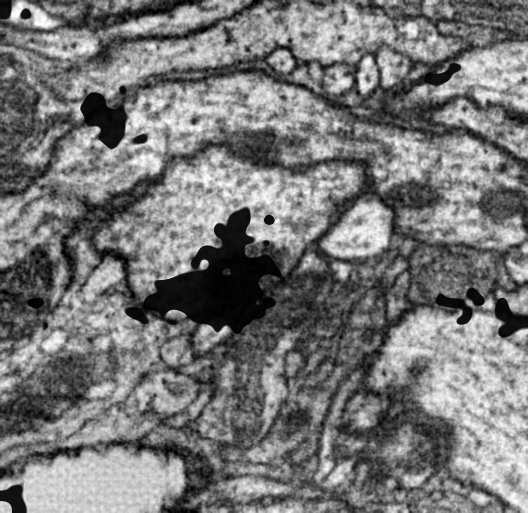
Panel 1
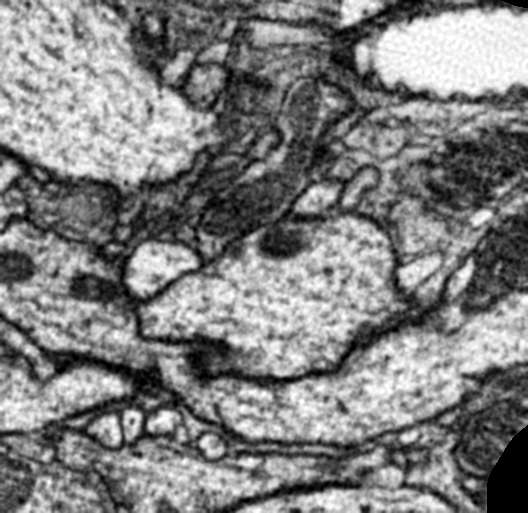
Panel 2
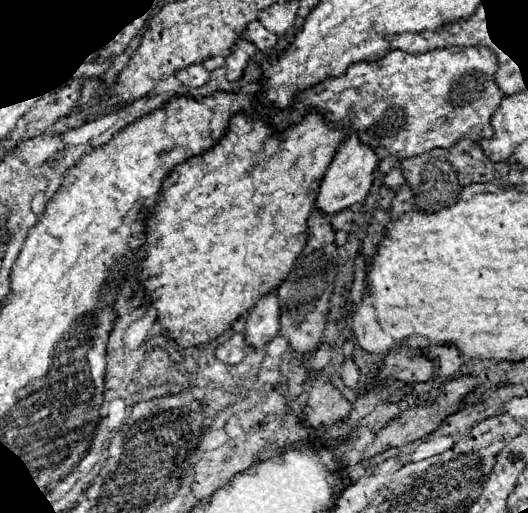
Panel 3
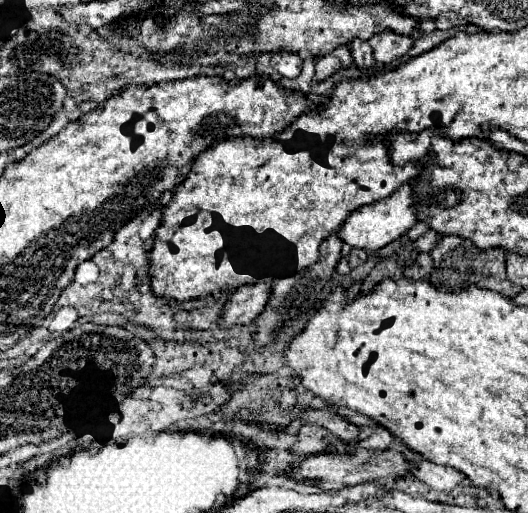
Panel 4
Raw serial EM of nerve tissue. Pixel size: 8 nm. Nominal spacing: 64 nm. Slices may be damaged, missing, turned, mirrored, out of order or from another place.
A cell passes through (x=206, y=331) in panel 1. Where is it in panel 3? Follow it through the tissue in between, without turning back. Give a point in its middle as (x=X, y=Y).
(x=263, y=322)

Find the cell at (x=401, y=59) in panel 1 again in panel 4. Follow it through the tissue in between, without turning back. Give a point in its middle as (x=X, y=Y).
(x=388, y=45)

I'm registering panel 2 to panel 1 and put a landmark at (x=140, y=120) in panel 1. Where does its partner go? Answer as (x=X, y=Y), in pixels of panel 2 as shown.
(x=363, y=412)

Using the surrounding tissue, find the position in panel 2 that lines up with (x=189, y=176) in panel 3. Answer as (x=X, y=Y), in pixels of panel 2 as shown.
(x=275, y=366)

